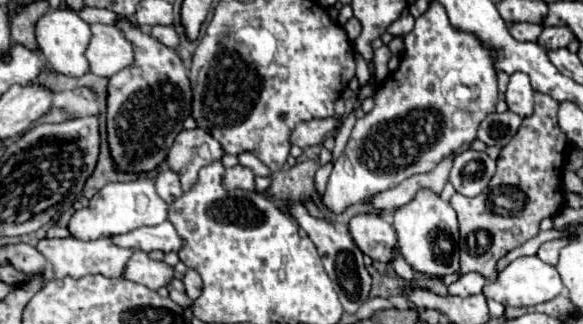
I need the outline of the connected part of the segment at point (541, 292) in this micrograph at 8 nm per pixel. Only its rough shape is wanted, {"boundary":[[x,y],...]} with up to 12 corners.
{"boundary":[[537,256],[513,260],[483,294],[527,308],[563,290],[555,266]]}

